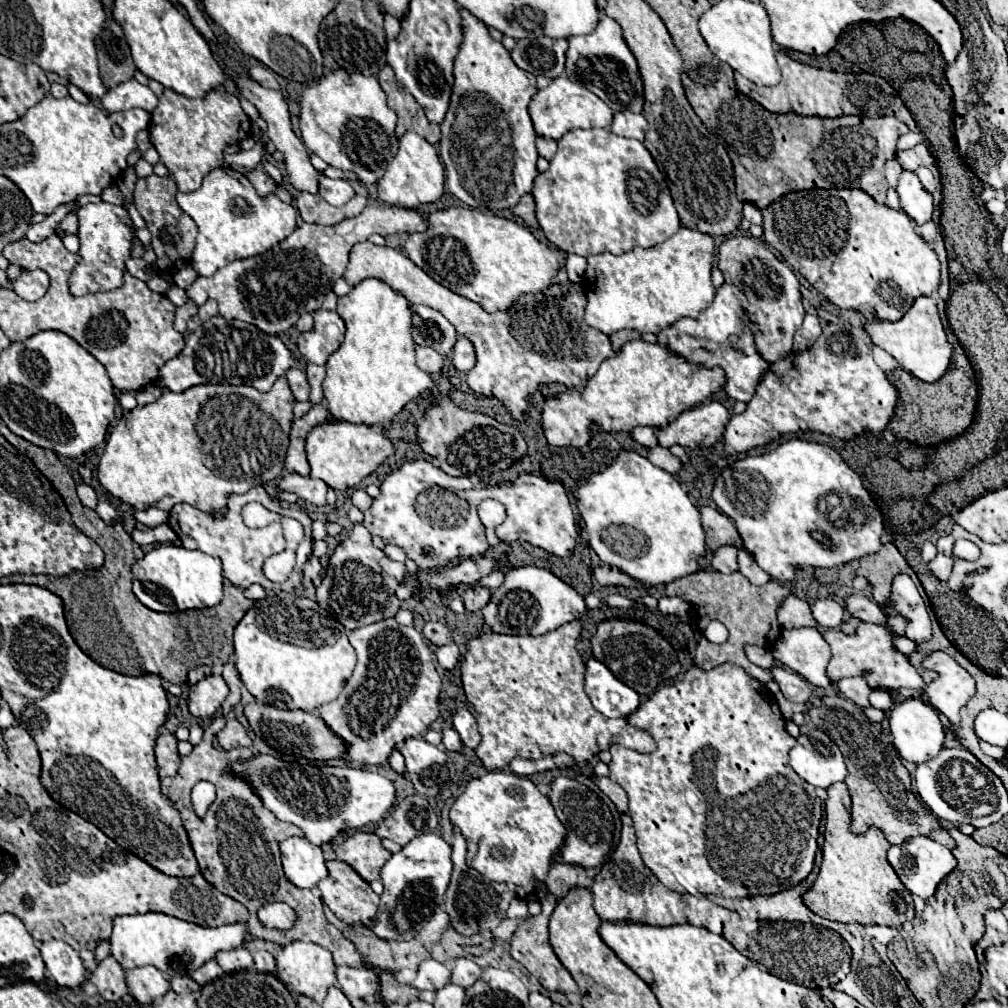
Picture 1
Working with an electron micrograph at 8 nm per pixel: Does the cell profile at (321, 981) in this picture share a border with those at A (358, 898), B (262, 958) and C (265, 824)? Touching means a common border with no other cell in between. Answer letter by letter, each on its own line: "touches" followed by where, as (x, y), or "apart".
A: apart
B: touches (275, 965)
C: touches (319, 945)

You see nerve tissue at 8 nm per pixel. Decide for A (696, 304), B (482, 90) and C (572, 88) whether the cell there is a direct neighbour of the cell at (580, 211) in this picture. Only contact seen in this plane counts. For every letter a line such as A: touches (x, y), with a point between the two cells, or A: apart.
A: touches (635, 247)
B: touches (533, 182)
C: touches (582, 128)

